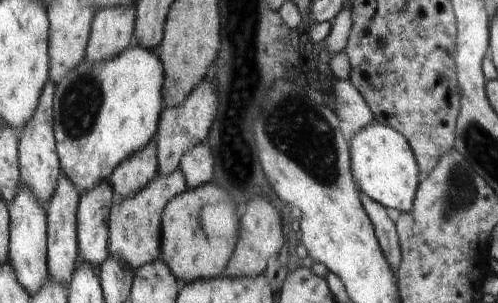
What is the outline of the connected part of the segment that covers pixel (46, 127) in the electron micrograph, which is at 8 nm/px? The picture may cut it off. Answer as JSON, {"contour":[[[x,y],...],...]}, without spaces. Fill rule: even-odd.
{"contour":[[[52,79],[44,85],[42,95],[38,99],[38,107],[32,115],[32,119],[26,123],[22,130],[18,131],[18,152],[19,152],[19,171],[22,183],[26,183],[30,187],[30,191],[34,191],[41,197],[43,206],[47,207],[47,203],[54,196],[57,190],[57,180],[61,176],[61,163],[58,163],[58,155],[56,155],[56,147],[54,145],[54,135],[56,129],[53,127],[53,100],[55,95],[55,84]]]}

